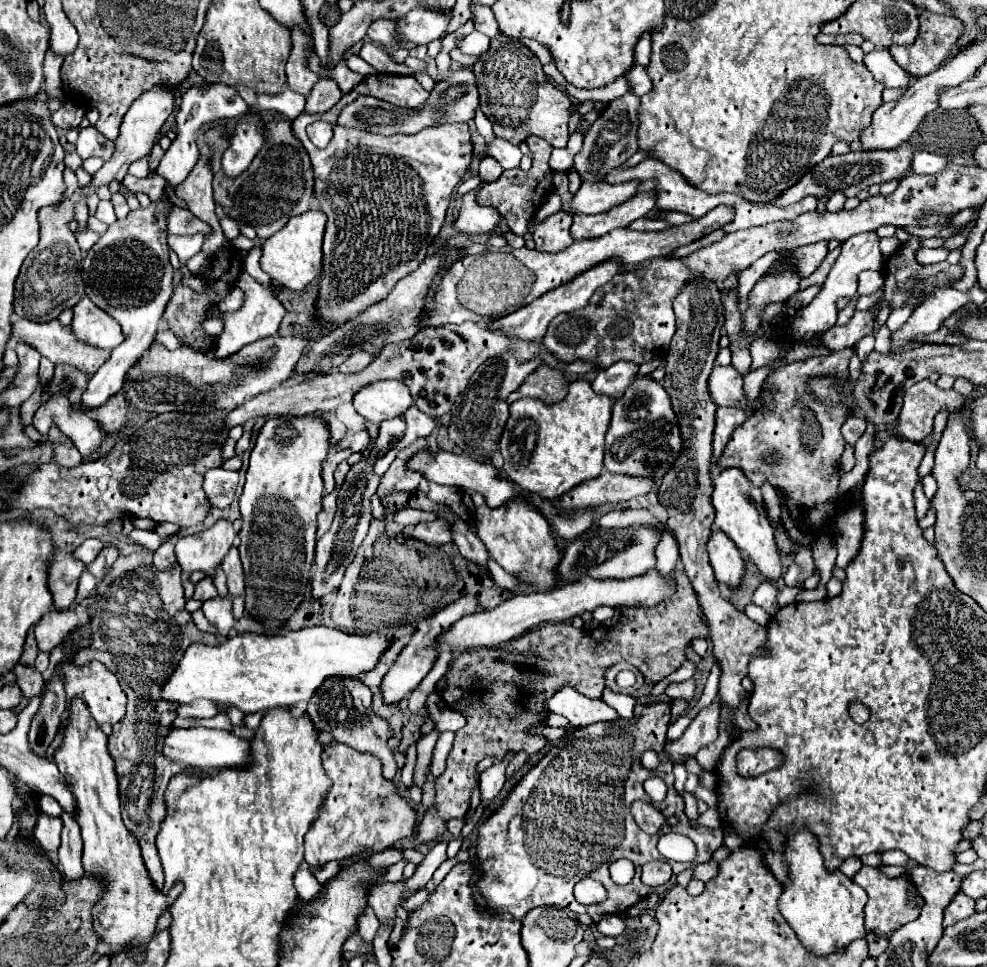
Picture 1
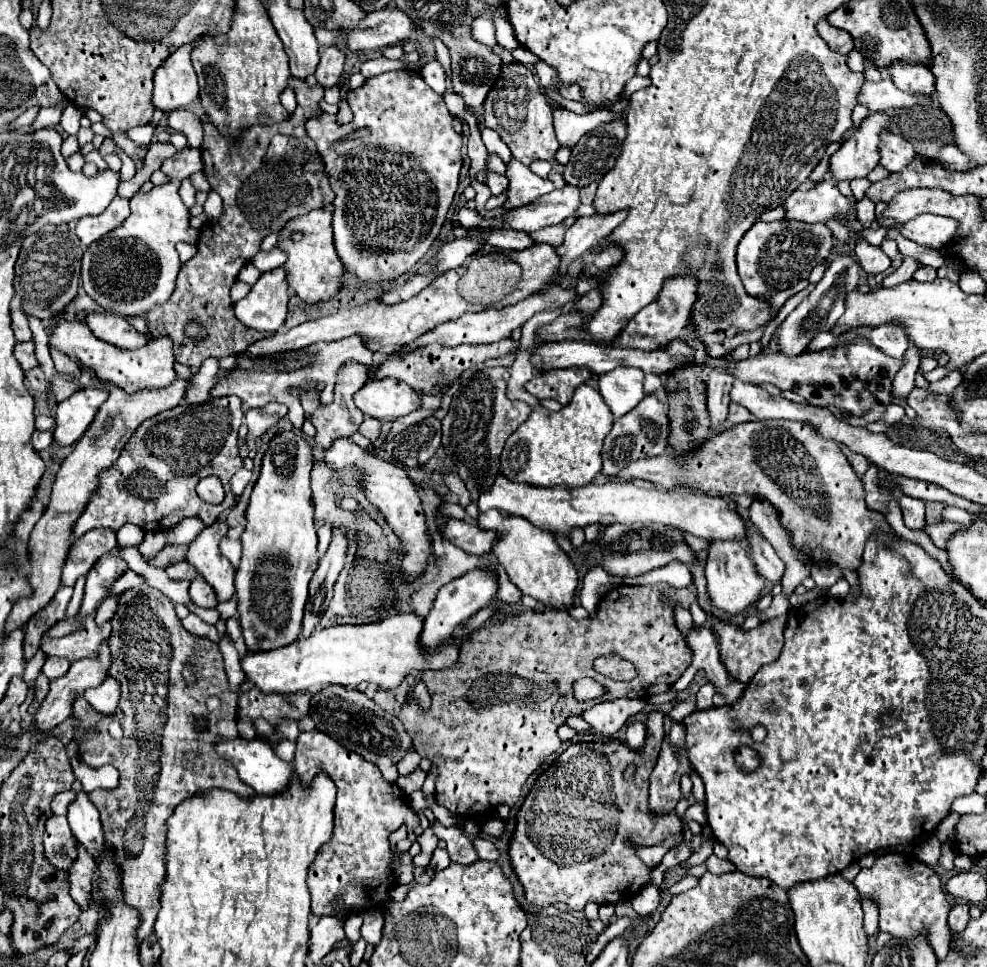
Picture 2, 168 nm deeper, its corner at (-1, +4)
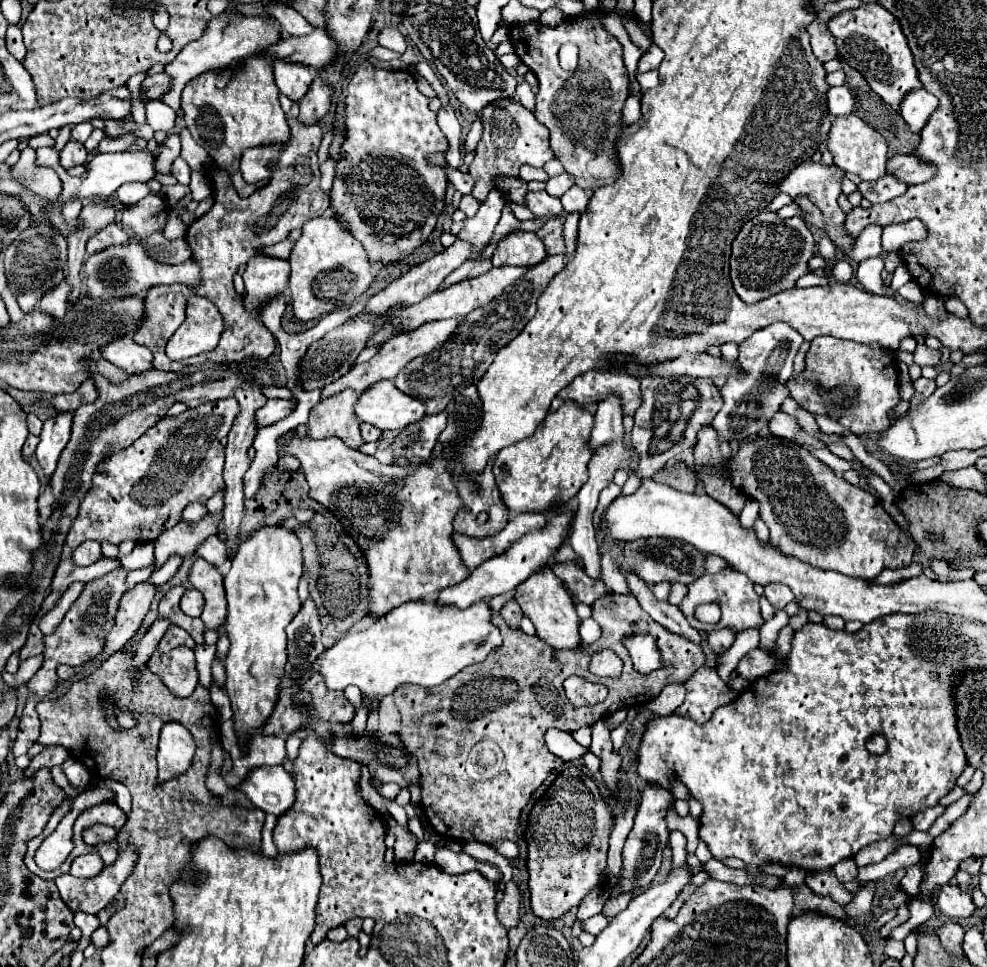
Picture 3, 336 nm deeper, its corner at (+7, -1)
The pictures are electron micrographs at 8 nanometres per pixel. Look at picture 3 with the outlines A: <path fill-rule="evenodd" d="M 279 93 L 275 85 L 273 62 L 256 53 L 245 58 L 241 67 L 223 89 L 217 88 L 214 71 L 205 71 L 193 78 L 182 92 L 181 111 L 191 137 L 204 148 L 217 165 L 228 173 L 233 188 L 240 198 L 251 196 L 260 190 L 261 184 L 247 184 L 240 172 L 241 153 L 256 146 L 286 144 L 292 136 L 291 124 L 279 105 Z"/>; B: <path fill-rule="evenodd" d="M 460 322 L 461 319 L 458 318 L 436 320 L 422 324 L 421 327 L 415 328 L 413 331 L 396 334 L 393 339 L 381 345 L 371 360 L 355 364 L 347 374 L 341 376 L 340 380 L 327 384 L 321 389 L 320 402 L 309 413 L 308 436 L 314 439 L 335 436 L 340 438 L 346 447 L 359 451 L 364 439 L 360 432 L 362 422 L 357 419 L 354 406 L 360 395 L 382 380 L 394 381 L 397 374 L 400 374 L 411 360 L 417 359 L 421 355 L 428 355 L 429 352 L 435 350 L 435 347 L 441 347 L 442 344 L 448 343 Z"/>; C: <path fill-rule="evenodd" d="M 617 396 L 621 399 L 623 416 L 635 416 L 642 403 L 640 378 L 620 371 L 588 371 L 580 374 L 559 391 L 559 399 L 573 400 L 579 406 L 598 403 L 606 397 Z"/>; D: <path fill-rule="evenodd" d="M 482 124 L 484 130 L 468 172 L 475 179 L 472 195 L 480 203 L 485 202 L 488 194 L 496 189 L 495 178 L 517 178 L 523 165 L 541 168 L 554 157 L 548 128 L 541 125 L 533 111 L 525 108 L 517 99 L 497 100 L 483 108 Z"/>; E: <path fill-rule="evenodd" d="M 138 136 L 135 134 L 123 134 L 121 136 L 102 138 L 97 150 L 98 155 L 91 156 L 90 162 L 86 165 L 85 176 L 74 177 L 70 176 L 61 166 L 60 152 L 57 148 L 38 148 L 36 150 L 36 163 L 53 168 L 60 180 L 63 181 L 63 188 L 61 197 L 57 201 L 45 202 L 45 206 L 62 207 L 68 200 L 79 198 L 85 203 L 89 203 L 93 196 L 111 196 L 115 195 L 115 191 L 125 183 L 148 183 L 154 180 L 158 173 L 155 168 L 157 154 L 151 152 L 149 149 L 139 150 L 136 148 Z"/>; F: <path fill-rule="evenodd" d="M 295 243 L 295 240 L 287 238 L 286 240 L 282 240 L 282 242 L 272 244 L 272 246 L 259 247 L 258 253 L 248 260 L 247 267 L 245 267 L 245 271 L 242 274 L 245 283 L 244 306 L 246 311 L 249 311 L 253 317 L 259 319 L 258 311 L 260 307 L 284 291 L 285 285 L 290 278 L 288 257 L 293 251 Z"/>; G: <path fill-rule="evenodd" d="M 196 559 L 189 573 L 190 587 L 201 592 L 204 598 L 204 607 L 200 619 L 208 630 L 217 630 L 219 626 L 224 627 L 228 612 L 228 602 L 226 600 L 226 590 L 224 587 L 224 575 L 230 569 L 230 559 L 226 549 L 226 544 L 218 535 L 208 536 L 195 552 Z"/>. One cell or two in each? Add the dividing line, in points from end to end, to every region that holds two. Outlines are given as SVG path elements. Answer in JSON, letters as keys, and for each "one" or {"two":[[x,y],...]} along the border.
{"A":"one","B":{"two":[[360,394],[351,388],[346,388],[320,401]]},"C":"one","D":"one","E":{"two":[[135,148],[132,147],[116,152],[102,152],[98,155]]},"F":{"two":[[258,253],[273,257],[287,259]]},"G":{"two":[[196,557],[198,556],[208,561],[223,575]]}}

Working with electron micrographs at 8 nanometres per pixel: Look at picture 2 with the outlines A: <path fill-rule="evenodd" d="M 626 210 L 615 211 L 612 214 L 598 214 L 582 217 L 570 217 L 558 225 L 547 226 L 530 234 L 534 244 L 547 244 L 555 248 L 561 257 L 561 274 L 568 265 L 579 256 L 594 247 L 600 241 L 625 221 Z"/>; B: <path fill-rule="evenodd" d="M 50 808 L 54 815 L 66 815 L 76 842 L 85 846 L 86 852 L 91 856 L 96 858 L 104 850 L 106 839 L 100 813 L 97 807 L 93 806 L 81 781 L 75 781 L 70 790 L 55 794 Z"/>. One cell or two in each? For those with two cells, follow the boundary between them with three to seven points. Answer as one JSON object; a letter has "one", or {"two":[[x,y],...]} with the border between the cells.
{"A":{"two":[[575,218],[565,230],[562,243],[555,248]]},"B":{"two":[[70,790],[75,794],[67,806],[66,814]]}}

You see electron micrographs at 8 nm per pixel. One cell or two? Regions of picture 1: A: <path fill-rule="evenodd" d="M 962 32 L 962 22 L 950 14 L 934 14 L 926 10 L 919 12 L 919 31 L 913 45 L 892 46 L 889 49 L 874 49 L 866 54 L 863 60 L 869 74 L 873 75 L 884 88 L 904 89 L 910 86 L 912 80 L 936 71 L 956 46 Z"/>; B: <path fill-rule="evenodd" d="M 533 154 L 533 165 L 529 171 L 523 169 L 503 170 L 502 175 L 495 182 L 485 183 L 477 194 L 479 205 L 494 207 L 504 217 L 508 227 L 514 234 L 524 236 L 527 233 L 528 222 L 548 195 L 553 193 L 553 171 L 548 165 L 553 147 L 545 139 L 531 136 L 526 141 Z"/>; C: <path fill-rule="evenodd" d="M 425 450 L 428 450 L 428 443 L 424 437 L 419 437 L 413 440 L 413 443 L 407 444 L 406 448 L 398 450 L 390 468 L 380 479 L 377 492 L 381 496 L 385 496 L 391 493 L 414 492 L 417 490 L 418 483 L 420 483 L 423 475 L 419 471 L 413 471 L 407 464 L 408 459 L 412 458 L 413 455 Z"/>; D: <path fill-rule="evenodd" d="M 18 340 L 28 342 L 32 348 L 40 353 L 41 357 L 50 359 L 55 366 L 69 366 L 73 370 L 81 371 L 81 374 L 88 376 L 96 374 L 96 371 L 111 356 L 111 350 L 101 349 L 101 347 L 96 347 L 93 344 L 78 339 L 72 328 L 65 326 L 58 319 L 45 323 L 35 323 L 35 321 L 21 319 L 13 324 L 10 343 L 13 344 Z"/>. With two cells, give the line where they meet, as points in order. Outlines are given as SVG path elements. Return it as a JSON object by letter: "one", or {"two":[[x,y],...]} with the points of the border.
{"A":{"two":[[889,49],[888,51],[891,56],[913,79]]},"B":"one","C":"one","D":"one"}

